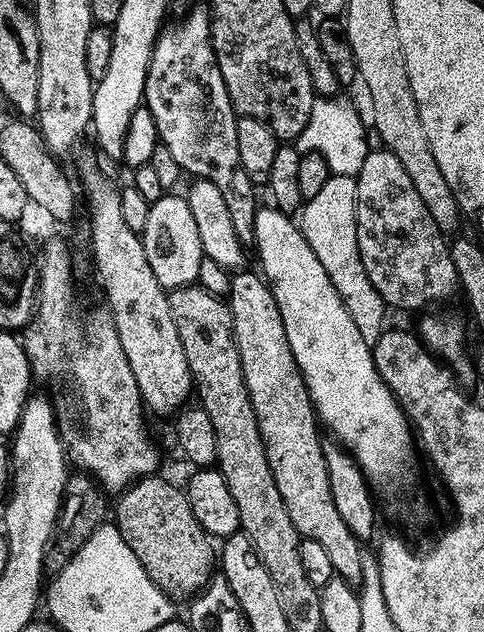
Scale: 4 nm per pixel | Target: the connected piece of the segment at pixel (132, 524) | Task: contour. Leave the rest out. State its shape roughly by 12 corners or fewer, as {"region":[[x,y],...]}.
{"region":[[131,484],[113,523],[172,602],[215,575],[216,548],[185,491]]}

